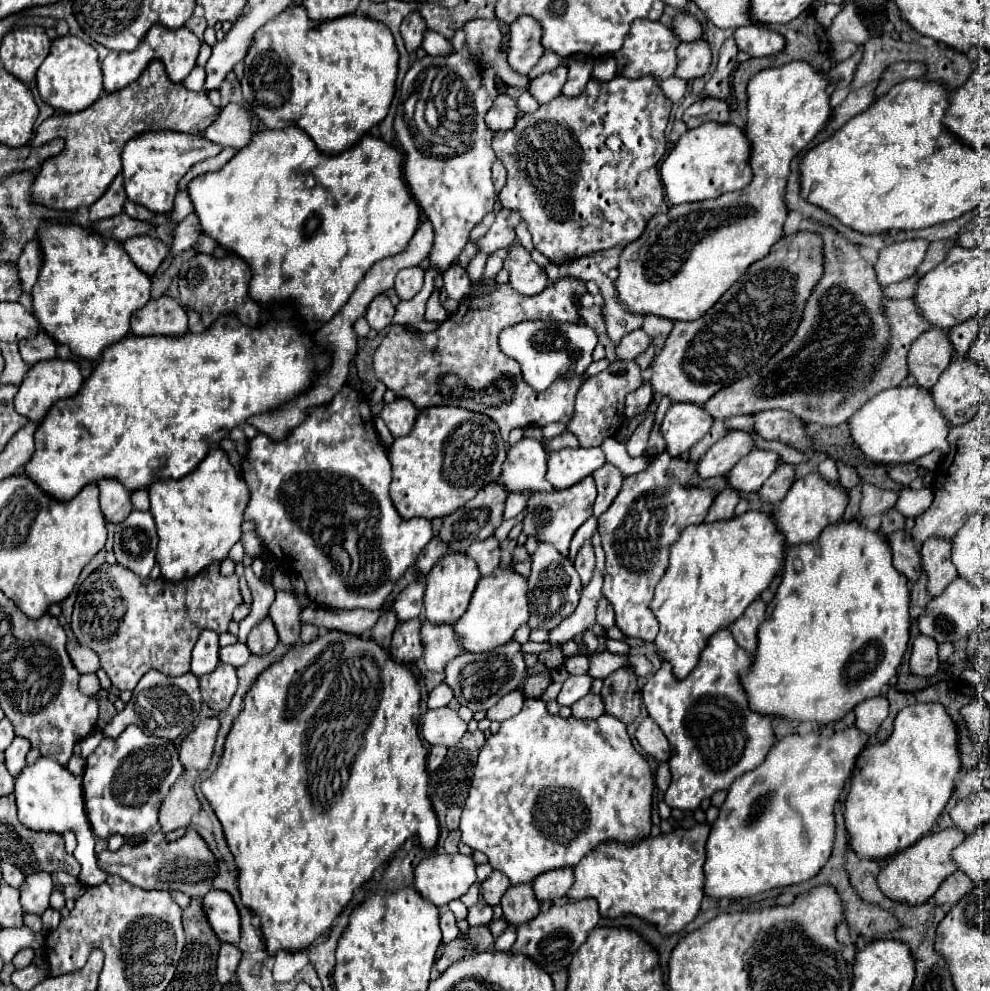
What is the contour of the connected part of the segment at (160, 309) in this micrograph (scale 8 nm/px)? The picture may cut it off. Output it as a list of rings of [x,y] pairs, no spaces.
[[[171,296],[153,298],[133,314],[131,332],[137,336],[181,336],[187,332],[187,314]]]

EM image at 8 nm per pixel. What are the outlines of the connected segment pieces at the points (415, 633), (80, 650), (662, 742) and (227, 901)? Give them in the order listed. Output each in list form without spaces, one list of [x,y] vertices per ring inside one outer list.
[[[421,618],[409,620],[409,622],[399,622],[395,632],[393,632],[393,644],[391,644],[391,656],[397,662],[411,662],[411,660],[419,660],[423,654],[423,646],[421,646]]]
[[[77,640],[67,642],[67,652],[69,652],[75,668],[79,670],[79,674],[93,674],[101,668],[99,656],[91,648],[81,646]]]
[[[645,716],[641,720],[641,724],[639,724],[637,732],[635,732],[635,738],[637,738],[639,746],[647,754],[651,754],[655,760],[661,762],[661,760],[669,758],[669,742],[667,742],[663,730],[657,724],[653,724],[653,720],[649,716]]]
[[[211,890],[203,898],[203,906],[207,912],[209,924],[219,936],[219,940],[229,944],[239,944],[241,918],[231,894],[225,890]]]

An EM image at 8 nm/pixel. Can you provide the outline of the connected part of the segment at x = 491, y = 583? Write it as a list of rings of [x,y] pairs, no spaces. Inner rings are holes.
[[[497,568],[489,576],[481,576],[467,612],[455,622],[455,632],[463,638],[467,652],[489,652],[513,640],[515,630],[529,620],[527,578],[511,568]]]

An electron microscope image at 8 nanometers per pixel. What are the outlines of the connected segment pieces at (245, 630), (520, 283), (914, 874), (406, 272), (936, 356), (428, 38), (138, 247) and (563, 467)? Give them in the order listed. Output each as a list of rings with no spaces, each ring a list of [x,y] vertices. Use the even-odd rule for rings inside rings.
[[[251,567],[244,569],[244,577],[251,591],[251,596],[253,596],[253,608],[251,608],[251,614],[245,618],[247,624],[245,624],[245,626],[239,626],[239,636],[237,636],[237,638],[239,638],[241,642],[245,642],[247,634],[251,632],[251,626],[259,624],[261,618],[267,616],[269,606],[271,606],[271,602],[273,602],[273,598],[275,598],[273,586],[271,586],[269,582],[265,582],[265,580],[256,577]]]
[[[513,244],[509,248],[503,268],[509,272],[511,286],[523,296],[535,296],[537,292],[545,290],[549,282],[545,270],[533,262],[531,254],[521,244]]]
[[[945,828],[945,830],[923,836],[913,846],[905,848],[893,860],[889,860],[887,866],[883,866],[881,874],[877,876],[879,888],[883,890],[885,896],[889,896],[893,900],[909,902],[909,904],[929,900],[937,892],[939,884],[957,870],[957,864],[953,862],[951,852],[965,838],[967,838],[967,834],[961,834],[961,830],[955,830],[955,828]]]
[[[413,266],[413,268],[403,268],[397,278],[395,278],[395,290],[397,290],[397,296],[401,300],[409,300],[413,298],[421,286],[423,286],[423,276],[425,276],[425,270],[419,268],[419,266]]]
[[[931,328],[909,350],[909,374],[915,376],[919,386],[929,390],[949,366],[953,352],[949,334],[943,328]]]
[[[431,30],[425,32],[425,38],[423,38],[421,48],[423,48],[427,54],[431,54],[431,56],[439,56],[439,54],[443,56],[443,54],[449,54],[449,52],[451,52],[449,40],[443,38],[443,36],[437,34],[437,32],[431,32]]]
[[[135,236],[129,238],[129,242],[123,242],[127,254],[131,256],[131,260],[135,262],[137,268],[141,268],[145,274],[153,276],[155,270],[161,266],[163,258],[167,256],[169,248],[155,236]]]
[[[577,448],[577,450],[557,450],[549,454],[547,480],[557,488],[569,488],[593,474],[605,464],[605,454],[601,448]]]

